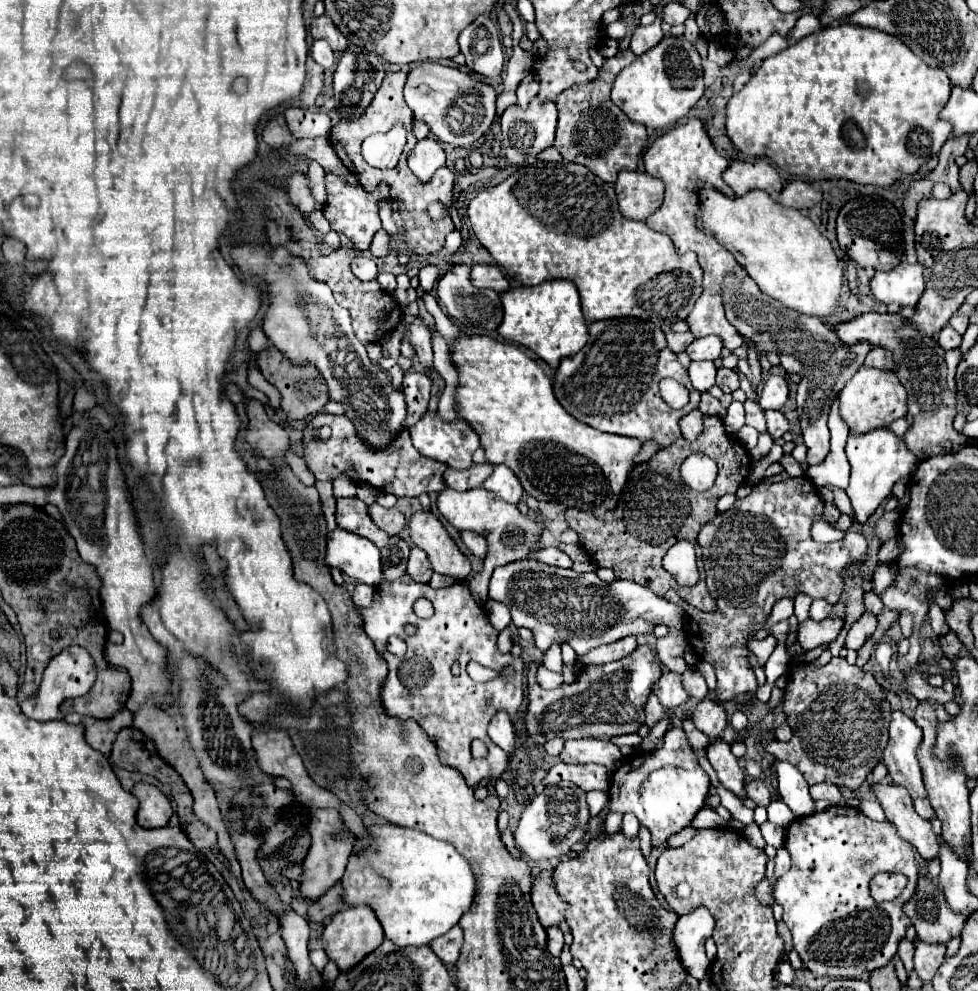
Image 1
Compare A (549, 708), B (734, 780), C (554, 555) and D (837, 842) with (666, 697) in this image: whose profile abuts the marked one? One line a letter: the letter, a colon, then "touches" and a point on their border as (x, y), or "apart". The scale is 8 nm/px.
A: touches (655, 683)
B: apart
C: apart
D: apart

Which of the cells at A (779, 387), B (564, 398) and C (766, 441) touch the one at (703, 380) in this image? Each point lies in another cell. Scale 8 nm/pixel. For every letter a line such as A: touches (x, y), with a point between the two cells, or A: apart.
A: apart
B: touches (691, 383)
C: apart

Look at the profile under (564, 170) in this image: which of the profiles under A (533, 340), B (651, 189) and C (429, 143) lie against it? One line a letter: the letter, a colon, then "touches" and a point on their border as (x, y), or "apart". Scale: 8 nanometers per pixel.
A: touches (572, 283)
B: touches (620, 210)
C: apart

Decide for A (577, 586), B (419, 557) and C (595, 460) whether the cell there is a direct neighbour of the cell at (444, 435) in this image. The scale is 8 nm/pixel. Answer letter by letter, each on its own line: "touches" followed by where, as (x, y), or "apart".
A: apart
B: apart
C: touches (472, 429)

